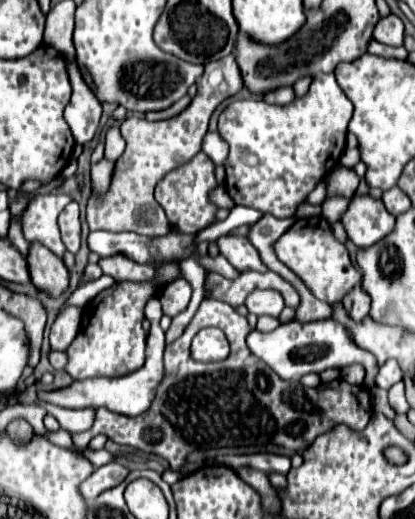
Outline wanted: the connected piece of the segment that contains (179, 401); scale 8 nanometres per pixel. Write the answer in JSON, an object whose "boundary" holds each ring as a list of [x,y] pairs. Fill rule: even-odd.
{"boundary":[[[204,298],[184,334],[164,352],[166,376],[162,378],[162,386],[158,386],[158,394],[150,410],[130,418],[114,414],[102,406],[96,410],[94,426],[72,436],[74,444],[84,448],[94,436],[104,434],[116,444],[162,456],[174,472],[188,474],[190,462],[184,462],[184,458],[196,448],[206,450],[272,442],[302,452],[336,424],[346,424],[354,430],[362,430],[368,424],[372,416],[372,400],[366,386],[354,386],[342,382],[342,378],[328,384],[322,382],[318,388],[306,388],[300,382],[294,384],[290,380],[282,380],[246,346],[250,330],[248,320],[230,304]],[[204,326],[218,326],[224,330],[230,342],[228,360],[212,364],[192,360],[190,342]]]}

